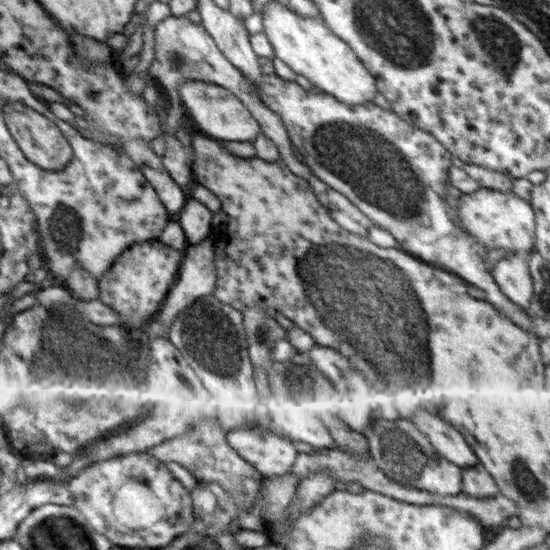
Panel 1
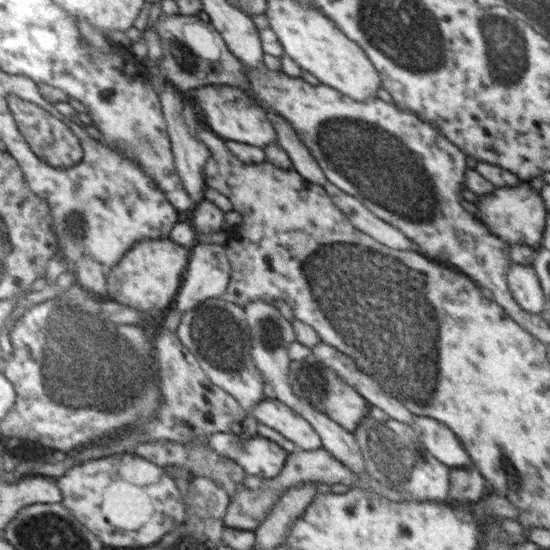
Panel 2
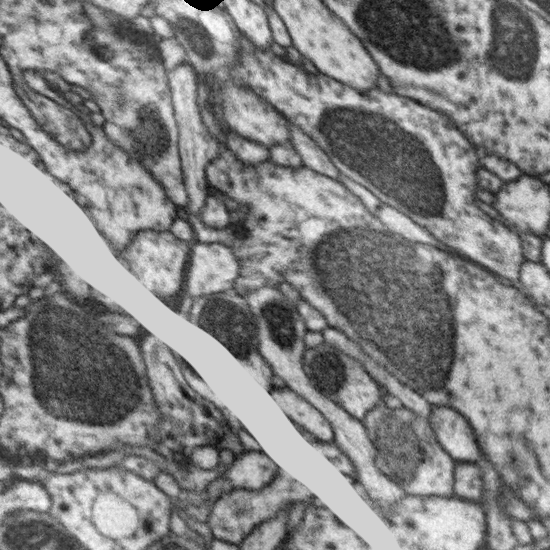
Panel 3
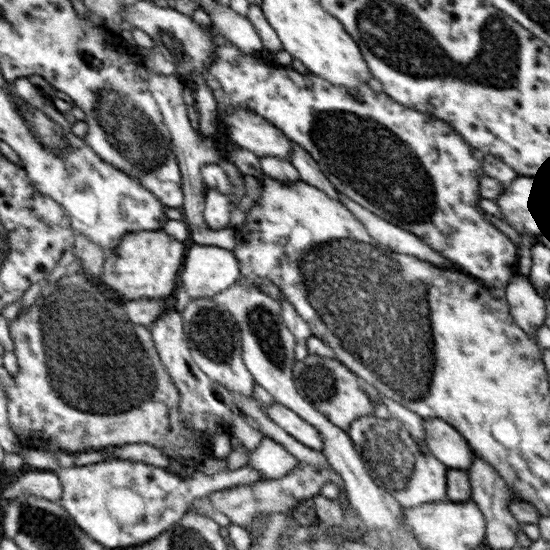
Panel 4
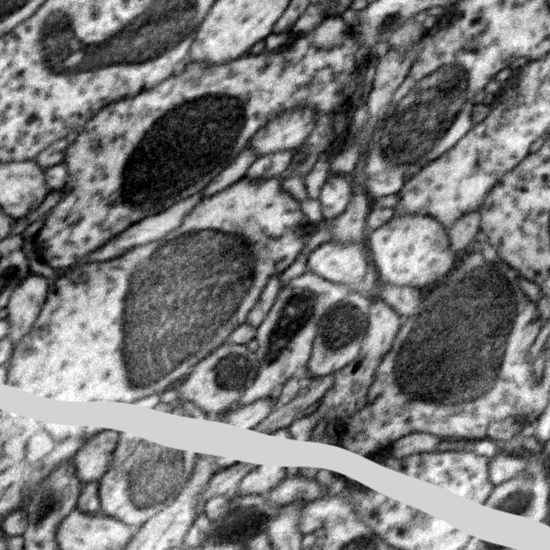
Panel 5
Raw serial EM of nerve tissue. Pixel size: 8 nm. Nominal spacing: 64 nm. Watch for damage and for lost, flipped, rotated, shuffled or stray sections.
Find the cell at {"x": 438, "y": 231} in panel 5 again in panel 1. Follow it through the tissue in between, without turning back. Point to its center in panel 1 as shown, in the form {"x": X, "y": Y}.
{"x": 137, "y": 284}

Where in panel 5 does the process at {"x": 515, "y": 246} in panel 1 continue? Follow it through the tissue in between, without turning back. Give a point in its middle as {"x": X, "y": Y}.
{"x": 18, "y": 187}

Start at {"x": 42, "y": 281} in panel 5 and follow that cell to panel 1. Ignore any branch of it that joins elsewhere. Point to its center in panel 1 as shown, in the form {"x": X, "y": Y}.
{"x": 512, "y": 274}

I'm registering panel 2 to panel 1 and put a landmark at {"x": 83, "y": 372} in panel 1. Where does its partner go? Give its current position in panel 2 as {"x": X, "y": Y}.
{"x": 93, "y": 370}

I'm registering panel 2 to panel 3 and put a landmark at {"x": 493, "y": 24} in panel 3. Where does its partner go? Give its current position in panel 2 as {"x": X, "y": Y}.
{"x": 481, "y": 35}

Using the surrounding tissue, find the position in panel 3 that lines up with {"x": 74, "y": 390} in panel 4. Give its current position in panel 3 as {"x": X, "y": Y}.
{"x": 63, "y": 400}

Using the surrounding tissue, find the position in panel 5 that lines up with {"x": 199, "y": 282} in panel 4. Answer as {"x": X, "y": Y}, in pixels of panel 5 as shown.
{"x": 352, "y": 276}

